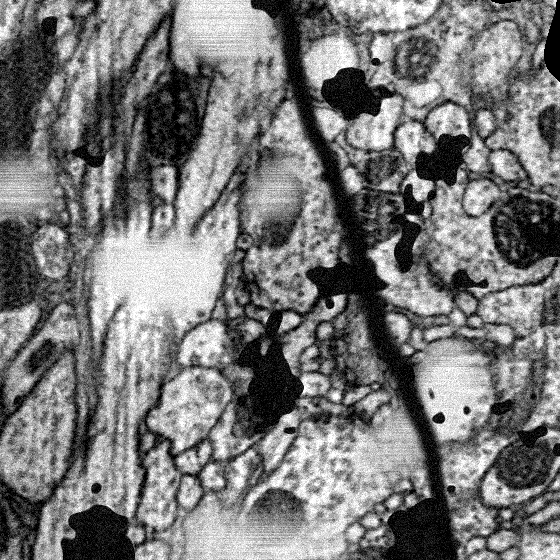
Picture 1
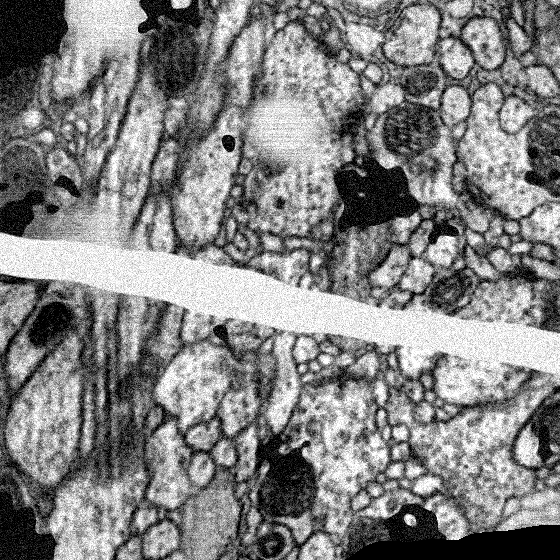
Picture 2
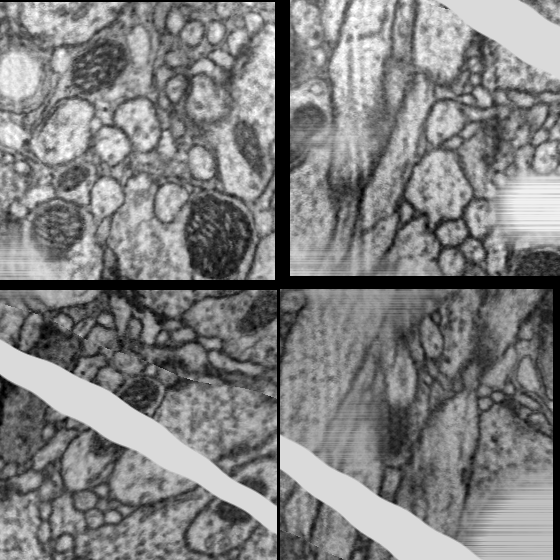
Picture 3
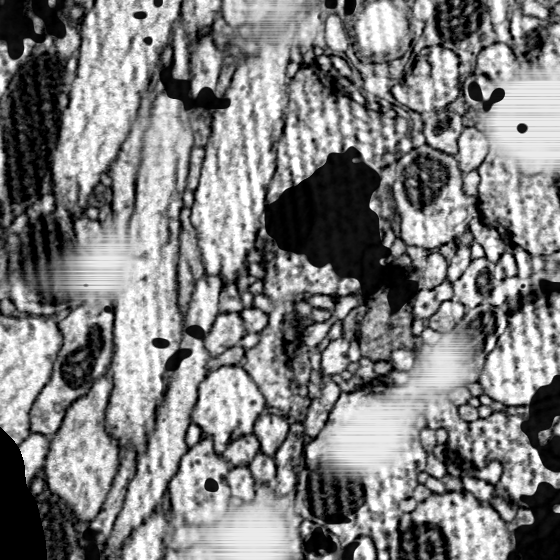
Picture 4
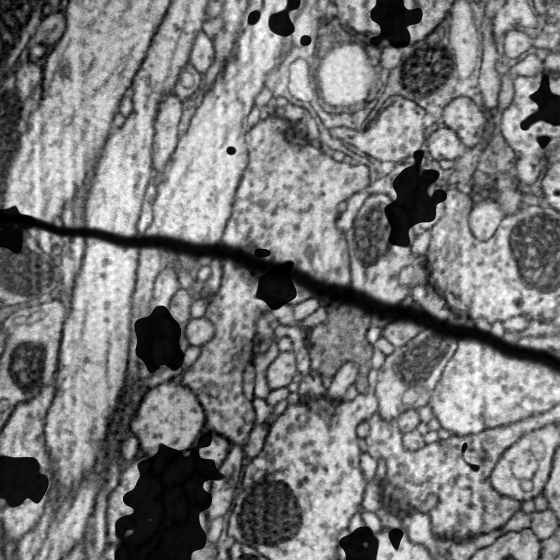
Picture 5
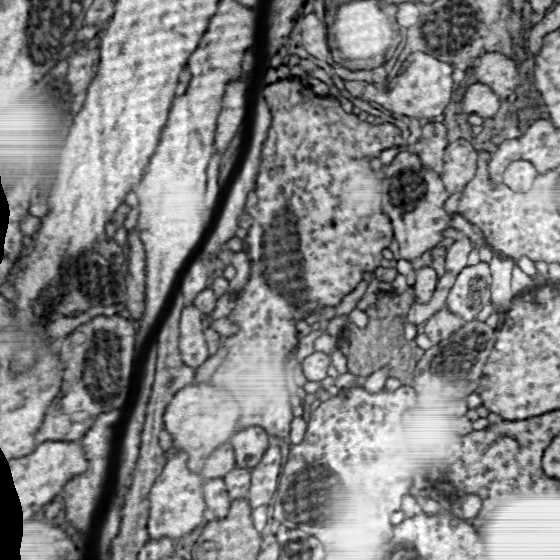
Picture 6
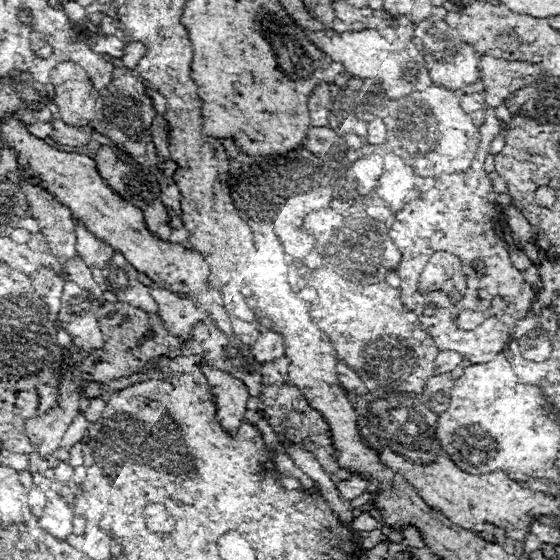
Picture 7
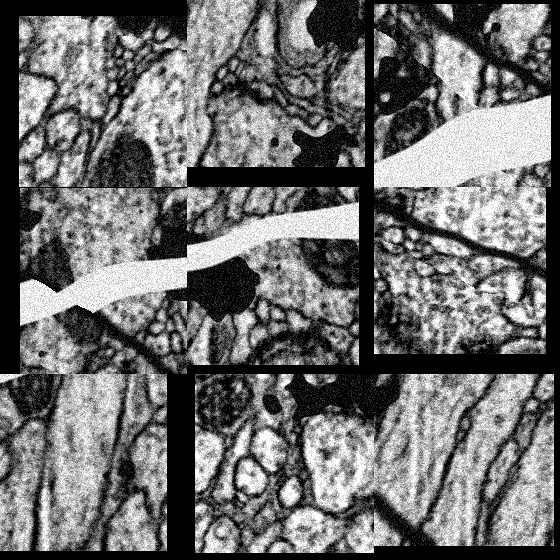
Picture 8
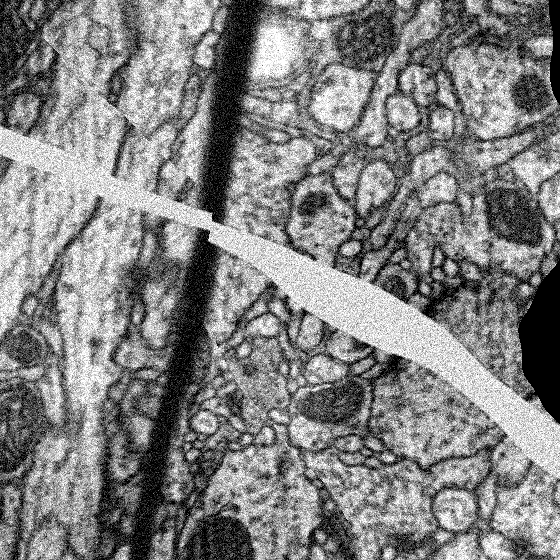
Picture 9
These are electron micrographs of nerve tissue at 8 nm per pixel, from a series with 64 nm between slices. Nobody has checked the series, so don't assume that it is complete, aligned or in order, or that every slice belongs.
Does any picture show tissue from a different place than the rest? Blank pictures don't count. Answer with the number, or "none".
7

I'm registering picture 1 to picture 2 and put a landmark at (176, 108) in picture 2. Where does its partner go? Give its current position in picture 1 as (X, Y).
(173, 177)

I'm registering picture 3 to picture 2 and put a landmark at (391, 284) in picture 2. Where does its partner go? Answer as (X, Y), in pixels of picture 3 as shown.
(59, 423)

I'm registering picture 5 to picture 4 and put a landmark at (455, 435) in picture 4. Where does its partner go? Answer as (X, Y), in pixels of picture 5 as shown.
(396, 463)

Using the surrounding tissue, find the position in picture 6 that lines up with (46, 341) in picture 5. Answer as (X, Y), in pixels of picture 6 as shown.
(117, 355)

